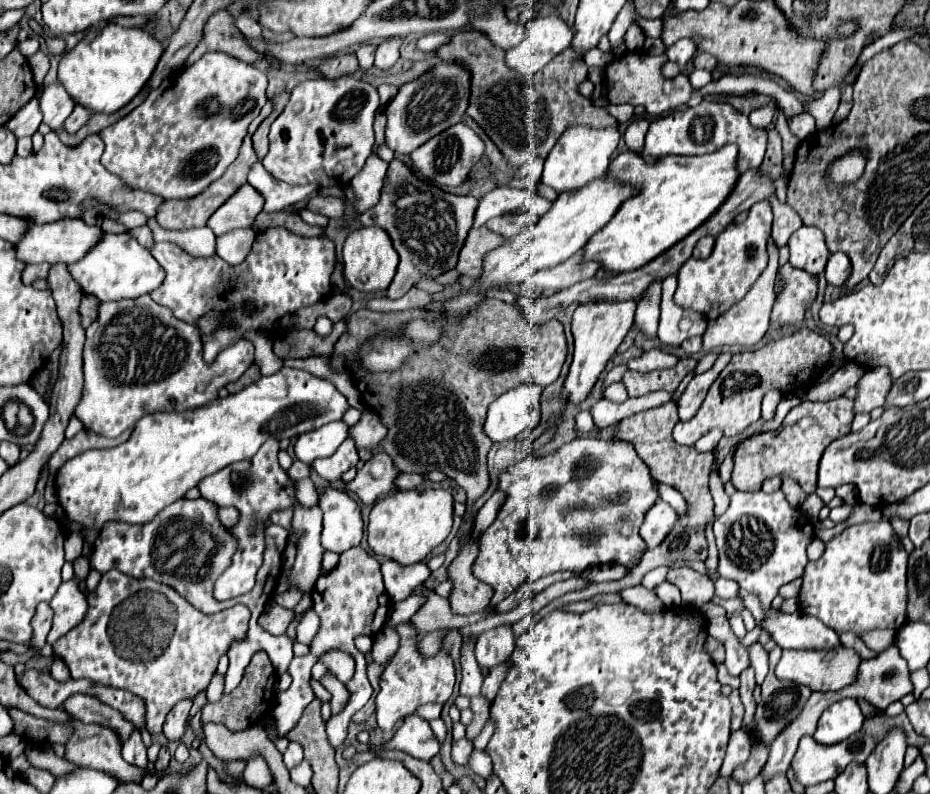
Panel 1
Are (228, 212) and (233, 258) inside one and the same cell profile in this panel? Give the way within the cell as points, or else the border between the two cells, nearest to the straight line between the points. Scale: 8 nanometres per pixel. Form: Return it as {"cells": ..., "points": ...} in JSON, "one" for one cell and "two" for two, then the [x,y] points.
{"cells":"two","points":[[217,237],[223,236],[224,234],[231,232],[232,230],[253,228]]}

